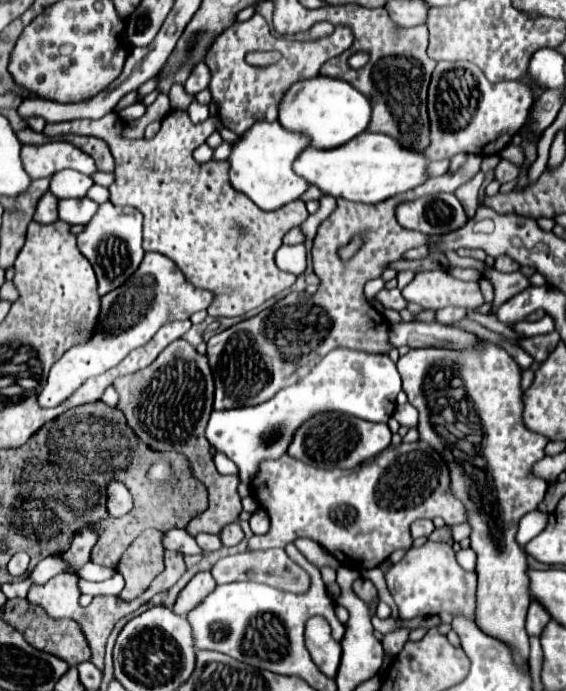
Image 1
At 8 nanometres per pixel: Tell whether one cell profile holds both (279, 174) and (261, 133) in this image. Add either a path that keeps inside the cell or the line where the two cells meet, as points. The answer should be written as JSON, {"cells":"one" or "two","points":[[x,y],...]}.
{"cells":"one","points":[[267,153]]}

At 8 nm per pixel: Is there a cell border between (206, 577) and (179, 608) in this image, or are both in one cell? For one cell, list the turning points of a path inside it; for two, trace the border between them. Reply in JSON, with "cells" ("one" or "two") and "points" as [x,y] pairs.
{"cells":"one","points":[[203,588]]}

